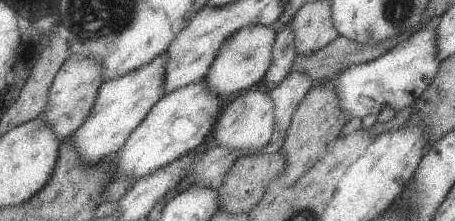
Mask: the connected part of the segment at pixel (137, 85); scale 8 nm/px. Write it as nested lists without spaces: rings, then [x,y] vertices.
[[[163,53],[142,68],[127,72],[124,76],[104,81],[97,94],[95,107],[86,122],[73,132],[71,139],[85,165],[111,160],[128,140],[132,131],[146,118],[152,107],[165,94],[166,63],[169,56]]]

